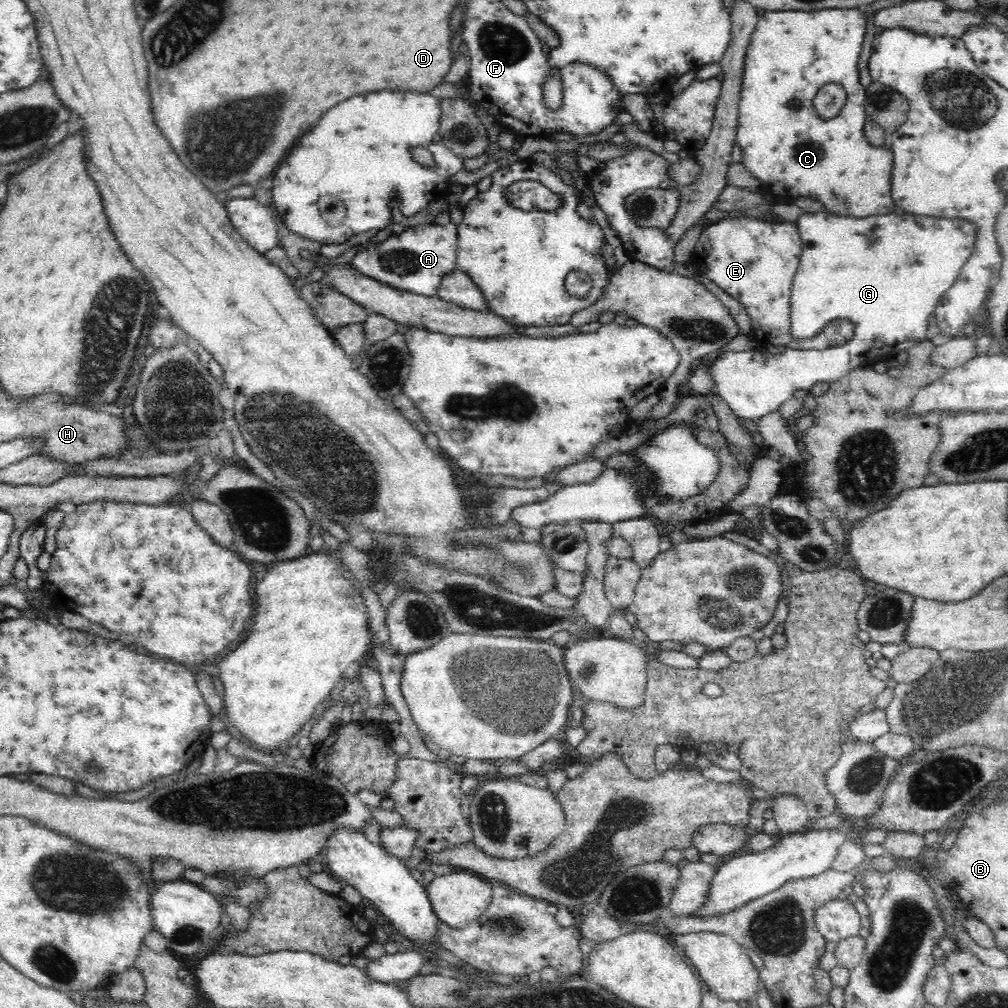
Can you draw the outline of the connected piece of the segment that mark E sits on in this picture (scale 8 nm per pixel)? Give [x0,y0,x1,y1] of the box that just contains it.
[692,215,854,350]

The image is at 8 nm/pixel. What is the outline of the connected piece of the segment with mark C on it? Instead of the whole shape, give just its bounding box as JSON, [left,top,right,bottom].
[736,9,896,218]

